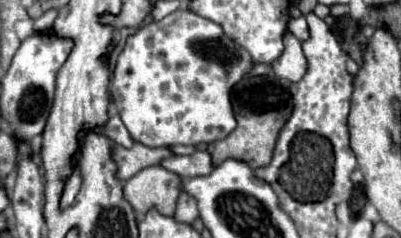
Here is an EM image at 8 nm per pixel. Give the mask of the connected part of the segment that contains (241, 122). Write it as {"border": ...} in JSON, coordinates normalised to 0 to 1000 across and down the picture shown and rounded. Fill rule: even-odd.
{"border":[[[683,315],[608,324],[579,374],[579,458],[594,525],[564,584],[519,601],[529,685],[544,693],[564,668],[594,668],[594,676],[613,676],[628,710],[668,693],[693,584],[693,550],[708,534],[713,500],[728,475],[723,382]]]}

